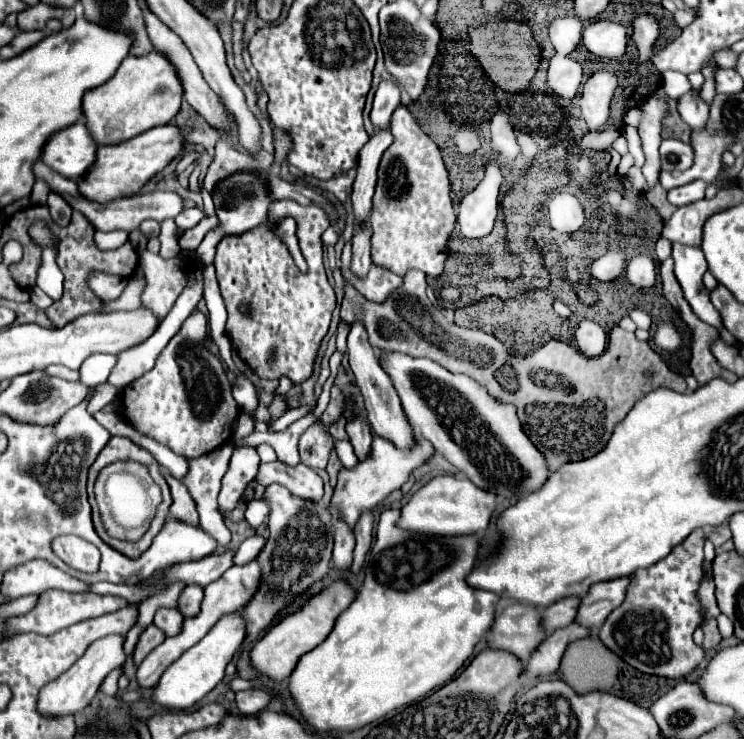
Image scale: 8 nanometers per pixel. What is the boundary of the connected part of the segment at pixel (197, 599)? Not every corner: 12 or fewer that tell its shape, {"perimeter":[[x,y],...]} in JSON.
{"perimeter":[[191,584],[183,590],[179,608],[185,618],[197,616],[203,588]]}

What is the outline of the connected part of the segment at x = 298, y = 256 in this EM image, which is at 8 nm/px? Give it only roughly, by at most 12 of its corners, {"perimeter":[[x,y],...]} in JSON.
{"perimeter":[[287,216],[277,234],[287,244],[297,268],[308,270],[297,237],[297,223]]}

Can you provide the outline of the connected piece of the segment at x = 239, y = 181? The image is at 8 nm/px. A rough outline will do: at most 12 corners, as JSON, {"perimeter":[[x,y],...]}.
{"perimeter":[[233,174],[213,190],[219,226],[197,248],[213,264],[221,238],[263,224],[263,176]]}

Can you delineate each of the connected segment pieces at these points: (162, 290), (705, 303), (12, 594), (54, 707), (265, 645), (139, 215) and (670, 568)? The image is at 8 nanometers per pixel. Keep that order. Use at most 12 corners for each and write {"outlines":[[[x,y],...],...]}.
{"outlines":[[[139,254],[141,304],[167,316],[187,284],[181,258]],[[673,242],[675,276],[699,320],[721,328],[701,248]],[[31,560],[5,574],[1,594],[11,601],[81,582],[45,560]],[[105,636],[39,692],[47,716],[79,712],[125,664],[125,636]],[[339,578],[271,626],[251,664],[279,682],[355,600]],[[37,162],[35,176],[83,212],[97,230],[131,232],[147,218],[183,210],[175,192],[155,190],[107,202],[81,196],[77,180]],[[705,530],[639,568],[601,642],[639,672],[703,662]]]}

